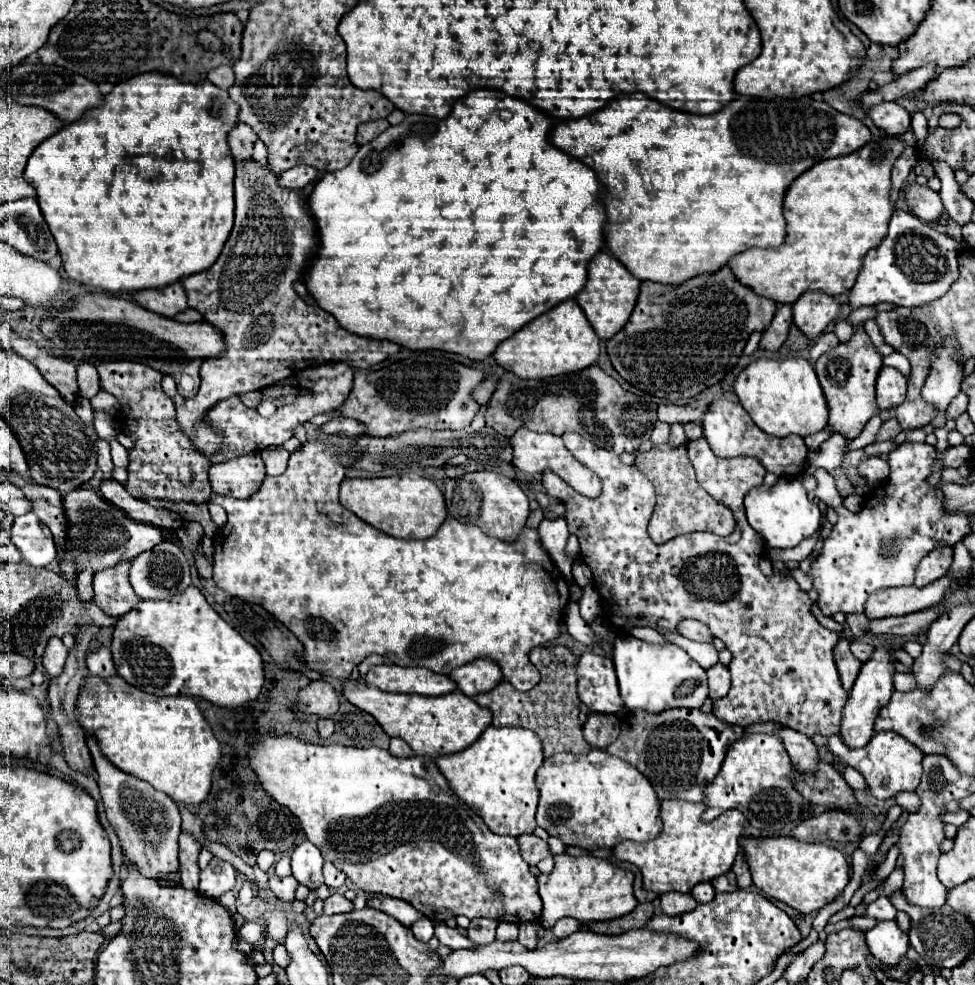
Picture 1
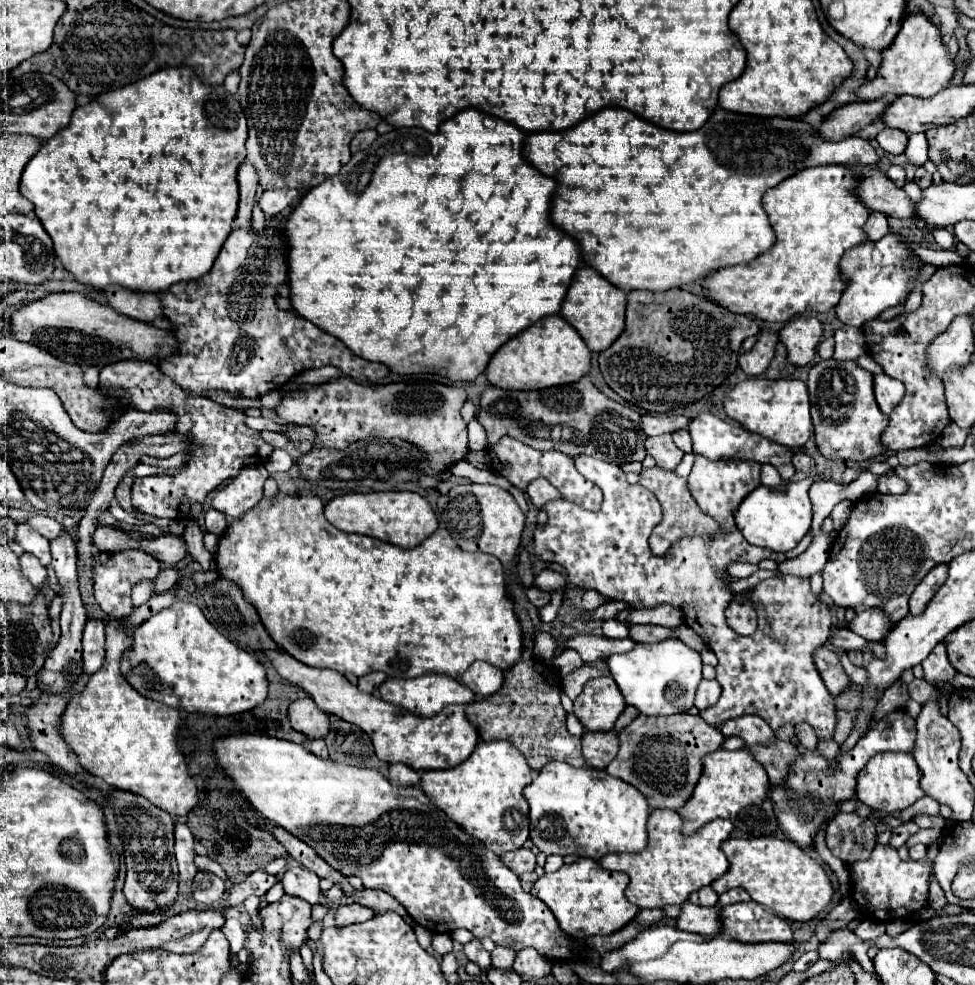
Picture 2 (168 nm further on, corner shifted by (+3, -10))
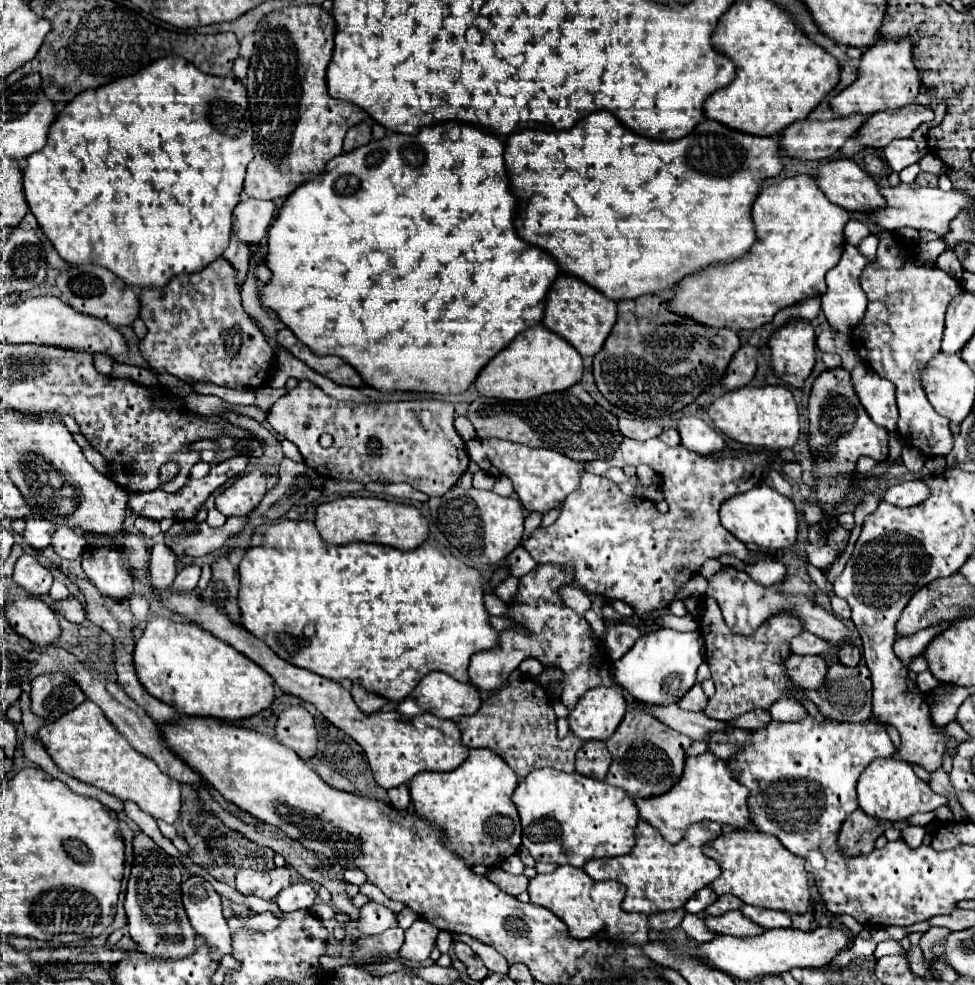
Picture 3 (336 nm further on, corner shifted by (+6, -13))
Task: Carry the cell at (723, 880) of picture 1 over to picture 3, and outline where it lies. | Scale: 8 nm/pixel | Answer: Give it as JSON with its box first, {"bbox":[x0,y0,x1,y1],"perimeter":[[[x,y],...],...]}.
{"bbox":[704,830,810,914],"perimeter":[[[736,830],[708,842],[704,852],[722,868],[722,877],[720,875],[710,885],[718,896],[734,894],[750,906],[782,910],[788,914],[804,914],[810,908],[810,880],[804,868],[804,860],[788,852],[776,836]]]}

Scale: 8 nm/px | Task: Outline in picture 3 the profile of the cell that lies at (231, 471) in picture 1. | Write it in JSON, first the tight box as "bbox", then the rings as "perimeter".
{"bbox":[216,470,266,516],"perimeter":[[[252,470],[240,476],[230,488],[216,496],[216,508],[224,516],[250,514],[266,494],[266,476],[260,470]]]}

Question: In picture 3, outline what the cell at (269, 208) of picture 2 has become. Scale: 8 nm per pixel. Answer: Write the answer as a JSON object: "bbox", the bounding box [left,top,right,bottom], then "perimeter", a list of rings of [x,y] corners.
{"bbox":[232,198,276,244],"perimeter":[[[246,198],[234,208],[232,232],[246,244],[260,244],[276,216],[276,204],[272,200]]]}

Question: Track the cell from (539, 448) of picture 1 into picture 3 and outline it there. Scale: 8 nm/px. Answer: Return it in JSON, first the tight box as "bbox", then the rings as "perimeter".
{"bbox":[466,438,584,512],"perimeter":[[[472,438],[466,442],[468,456],[488,474],[494,478],[506,476],[512,480],[514,490],[526,510],[538,510],[538,512],[548,512],[558,506],[568,494],[576,492],[580,488],[580,478],[578,472],[584,468],[580,462],[570,460],[568,456],[558,454],[556,450],[546,450],[546,448],[528,448],[510,440],[480,440]]]}

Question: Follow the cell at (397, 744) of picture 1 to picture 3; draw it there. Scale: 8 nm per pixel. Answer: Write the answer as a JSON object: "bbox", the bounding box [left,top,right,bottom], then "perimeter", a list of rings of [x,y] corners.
{"bbox":[388,784,410,810],"perimeter":[[[402,784],[402,786],[396,786],[396,788],[390,788],[390,790],[388,790],[388,796],[390,796],[392,806],[398,806],[400,810],[410,806],[410,790],[408,790],[408,784]]]}

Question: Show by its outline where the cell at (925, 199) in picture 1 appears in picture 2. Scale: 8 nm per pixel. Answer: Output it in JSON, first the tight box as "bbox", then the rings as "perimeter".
{"bbox":[857,171,915,219],"perimeter":[[[883,171],[861,175],[861,187],[857,187],[857,191],[861,191],[861,199],[865,199],[865,207],[871,211],[899,219],[915,217],[915,203],[905,195],[903,189],[895,187]]]}

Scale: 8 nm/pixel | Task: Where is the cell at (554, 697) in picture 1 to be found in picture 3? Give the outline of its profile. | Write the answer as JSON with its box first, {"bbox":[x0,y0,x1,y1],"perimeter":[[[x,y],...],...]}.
{"bbox":[458,678,584,778],"perimeter":[[[532,678],[512,680],[508,686],[500,688],[488,700],[484,700],[476,714],[462,716],[458,726],[462,730],[462,742],[468,748],[496,750],[520,778],[544,766],[552,766],[562,772],[574,772],[576,752],[584,744],[574,734],[558,738],[556,714],[552,710],[550,694],[540,682]]]}

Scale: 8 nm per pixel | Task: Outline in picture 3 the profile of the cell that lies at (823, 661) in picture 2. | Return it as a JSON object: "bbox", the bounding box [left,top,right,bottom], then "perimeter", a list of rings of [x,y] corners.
{"bbox":[786,654,828,690],"perimeter":[[[792,654],[786,660],[786,672],[790,674],[790,678],[794,678],[794,682],[798,682],[798,686],[816,690],[826,680],[828,664],[826,664],[826,660],[822,656],[798,656],[798,654]]]}

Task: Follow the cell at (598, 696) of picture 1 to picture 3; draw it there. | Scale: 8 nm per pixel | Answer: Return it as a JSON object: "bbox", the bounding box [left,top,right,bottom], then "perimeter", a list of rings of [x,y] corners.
{"bbox":[568,684,628,740],"perimeter":[[[618,684],[590,688],[568,716],[570,730],[582,740],[608,740],[628,710],[622,692]]]}

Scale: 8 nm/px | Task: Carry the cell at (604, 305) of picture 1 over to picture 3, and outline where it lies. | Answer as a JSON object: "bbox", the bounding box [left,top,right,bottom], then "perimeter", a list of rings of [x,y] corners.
{"bbox":[542,274,616,356],"perimeter":[[[560,274],[548,292],[542,324],[568,340],[582,356],[594,356],[602,350],[608,334],[616,324],[616,302],[606,298],[584,280],[570,274]]]}

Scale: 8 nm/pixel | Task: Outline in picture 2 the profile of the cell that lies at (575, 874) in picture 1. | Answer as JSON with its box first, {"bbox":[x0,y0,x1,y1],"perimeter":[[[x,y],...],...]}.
{"bbox":[533,859,637,937],"perimeter":[[[579,859],[571,865],[563,865],[555,873],[545,873],[533,885],[533,895],[537,895],[553,911],[559,927],[571,937],[591,937],[591,935],[611,935],[619,931],[637,915],[637,907],[625,899],[625,889],[629,877],[625,873],[603,871],[593,859]]]}

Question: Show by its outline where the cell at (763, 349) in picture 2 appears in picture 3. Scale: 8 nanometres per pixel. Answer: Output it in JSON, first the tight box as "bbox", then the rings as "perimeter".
{"bbox":[722,344,758,390],"perimeter":[[[750,344],[740,346],[740,350],[734,354],[734,358],[730,362],[730,370],[726,370],[726,378],[722,380],[722,384],[728,390],[742,388],[752,382],[756,370],[758,370],[756,354],[758,354],[756,346],[750,346]]]}

